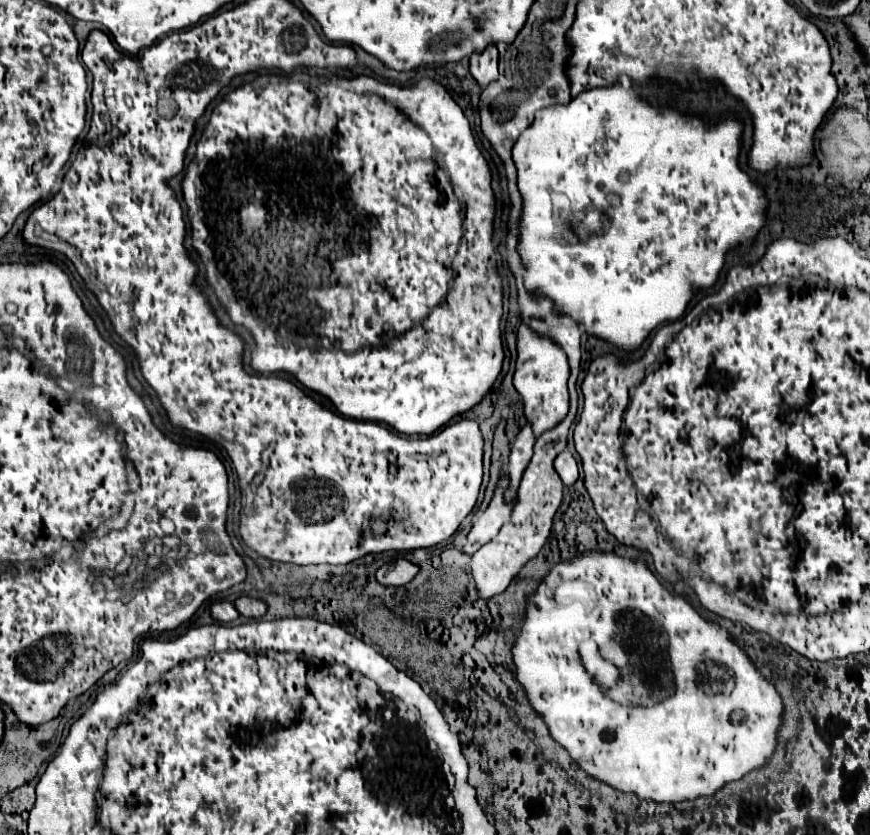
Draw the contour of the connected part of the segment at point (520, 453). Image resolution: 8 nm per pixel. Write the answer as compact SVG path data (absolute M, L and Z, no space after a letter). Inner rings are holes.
M524 425L512 445L510 459L508 459L508 473L510 473L510 489L518 489L518 483L522 479L524 469L528 467L532 455L534 455L534 443L536 435L532 431L532 425Z

